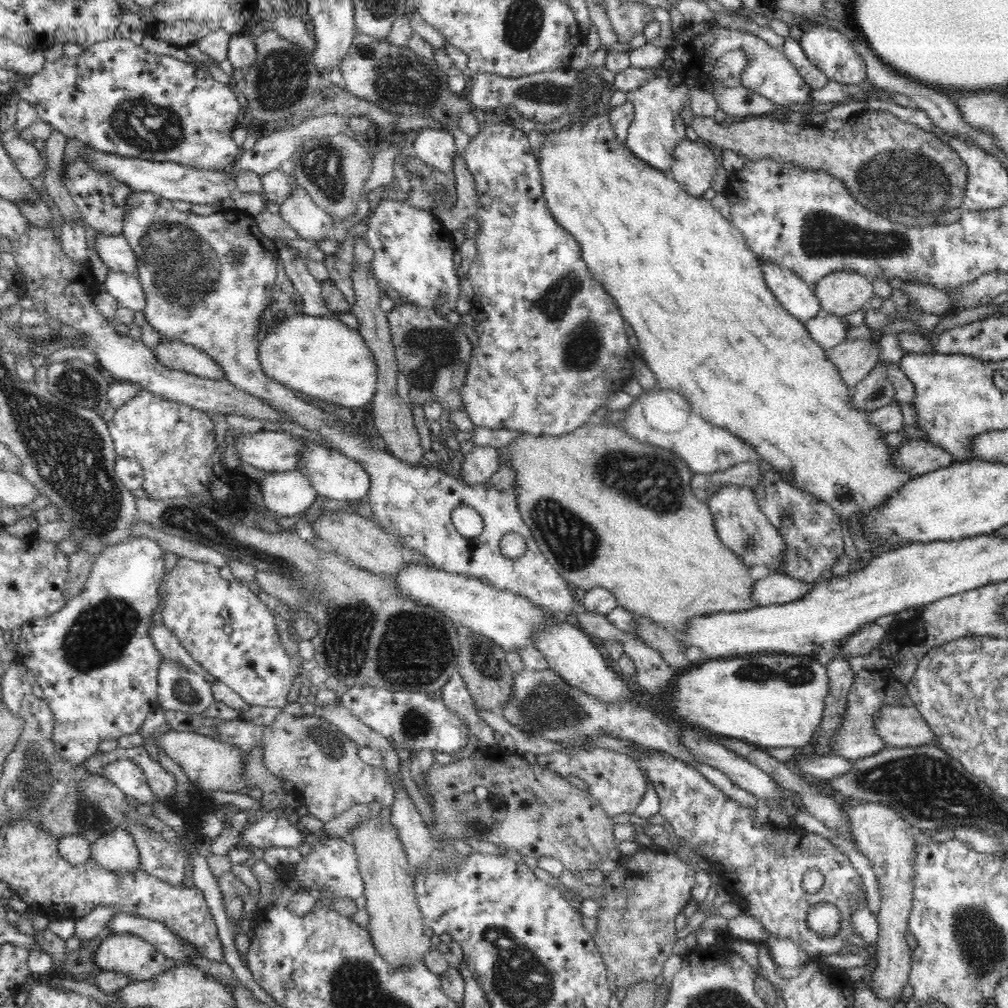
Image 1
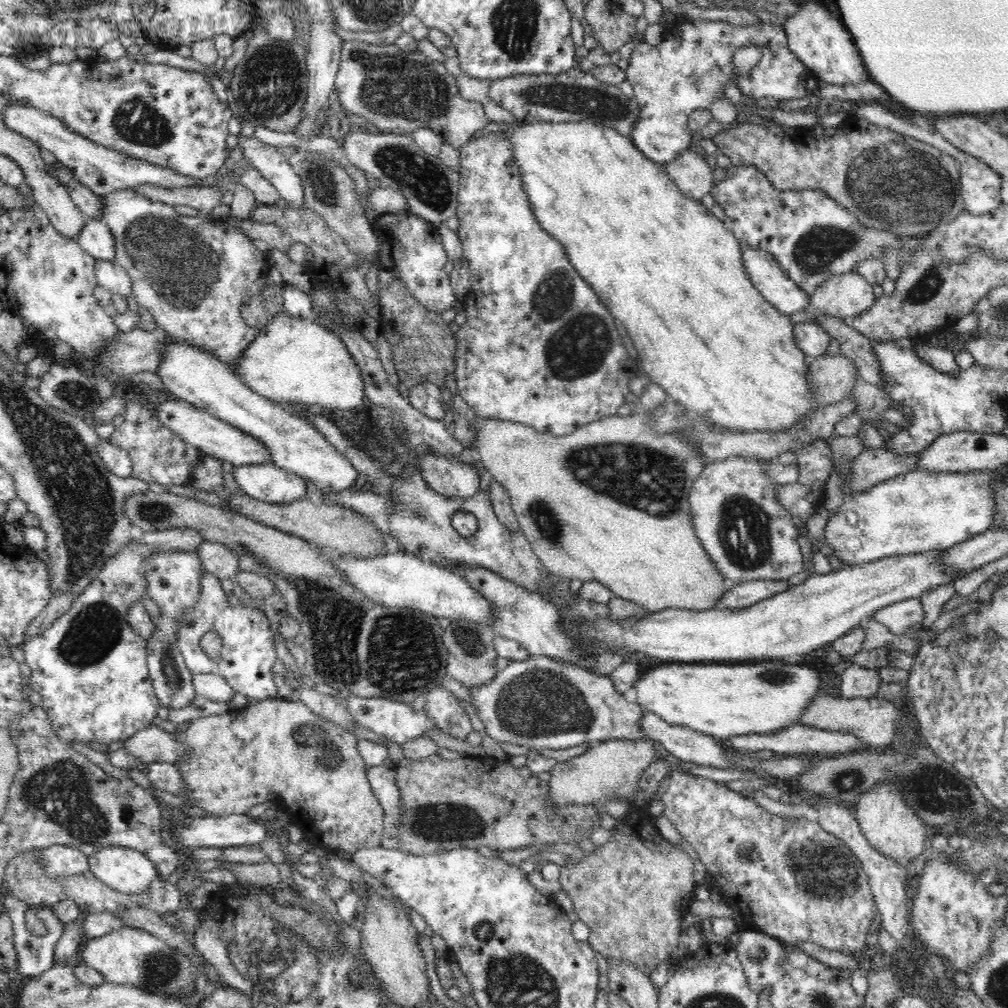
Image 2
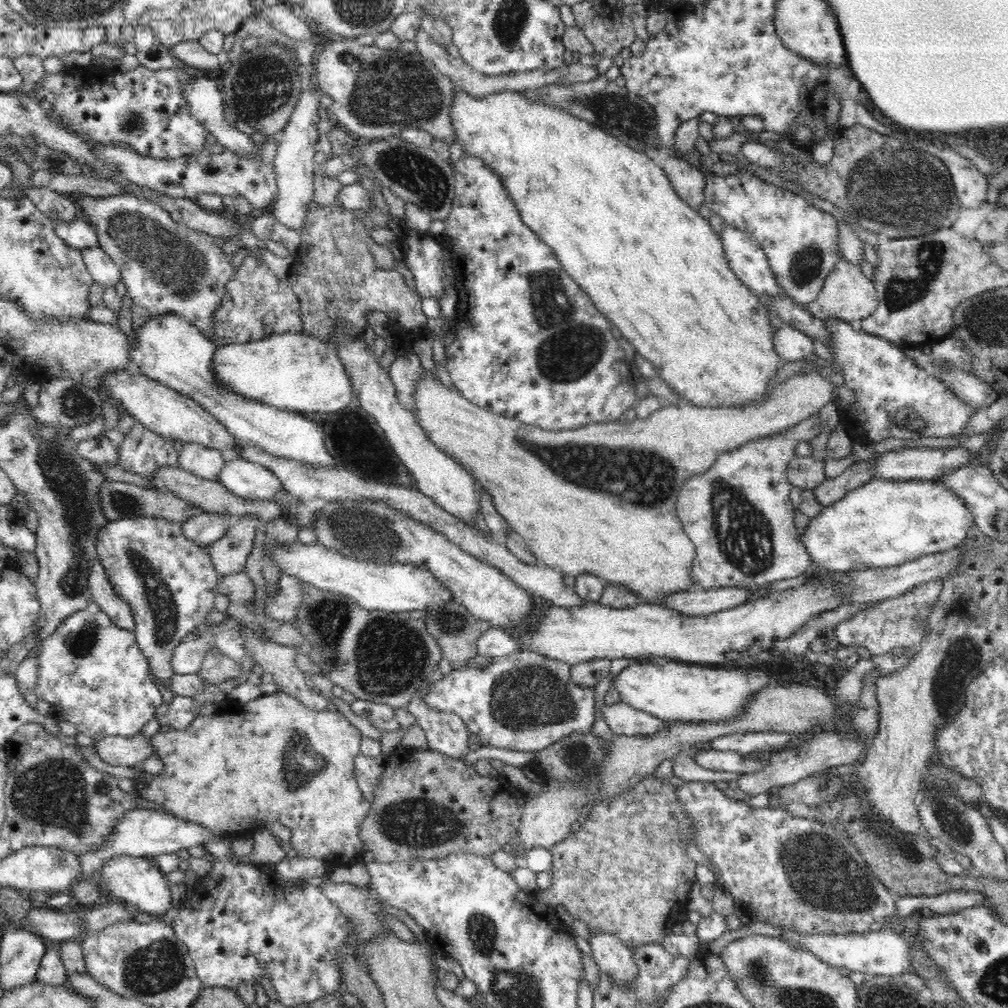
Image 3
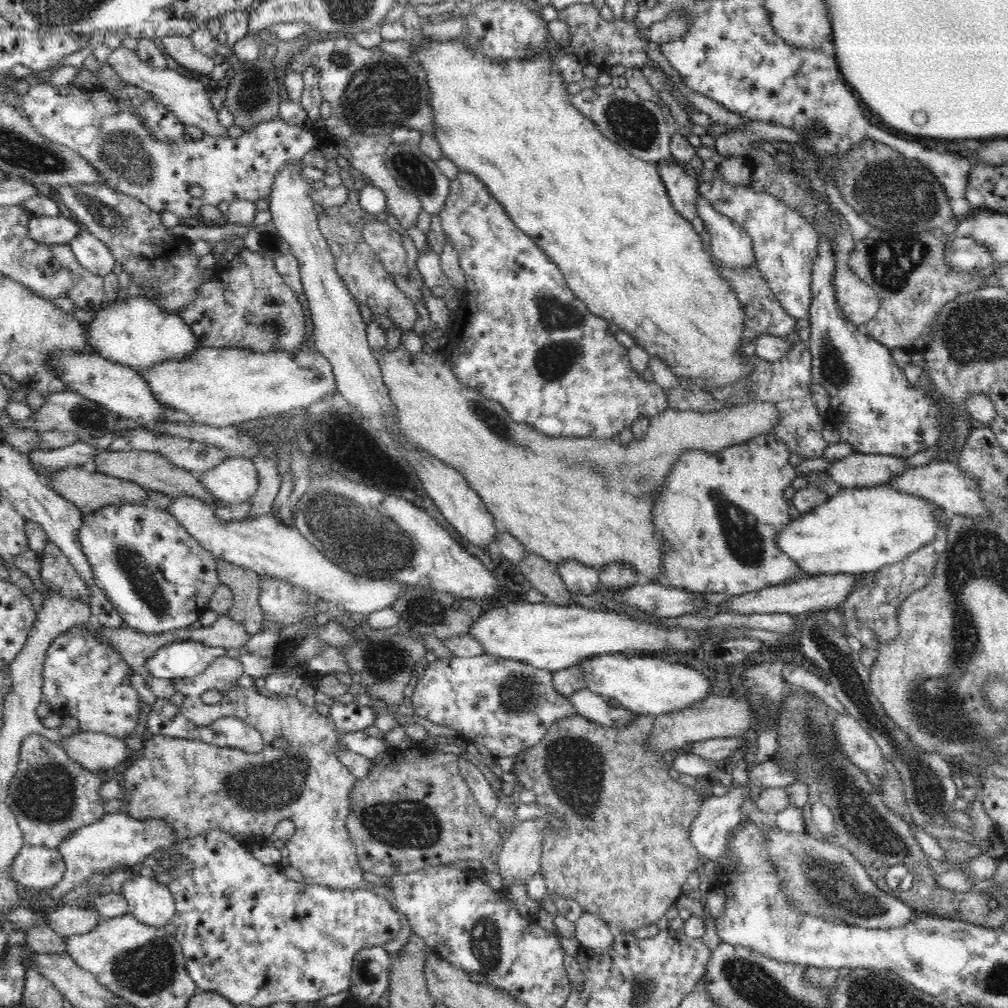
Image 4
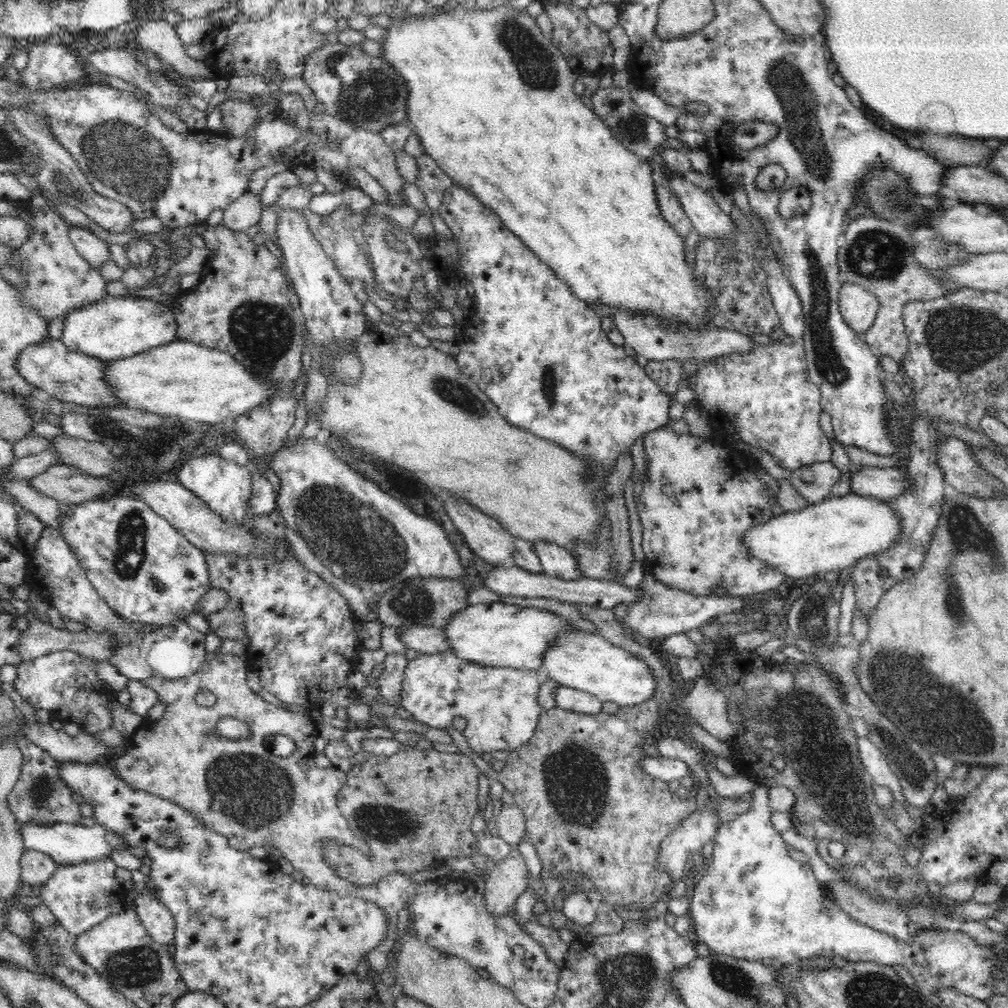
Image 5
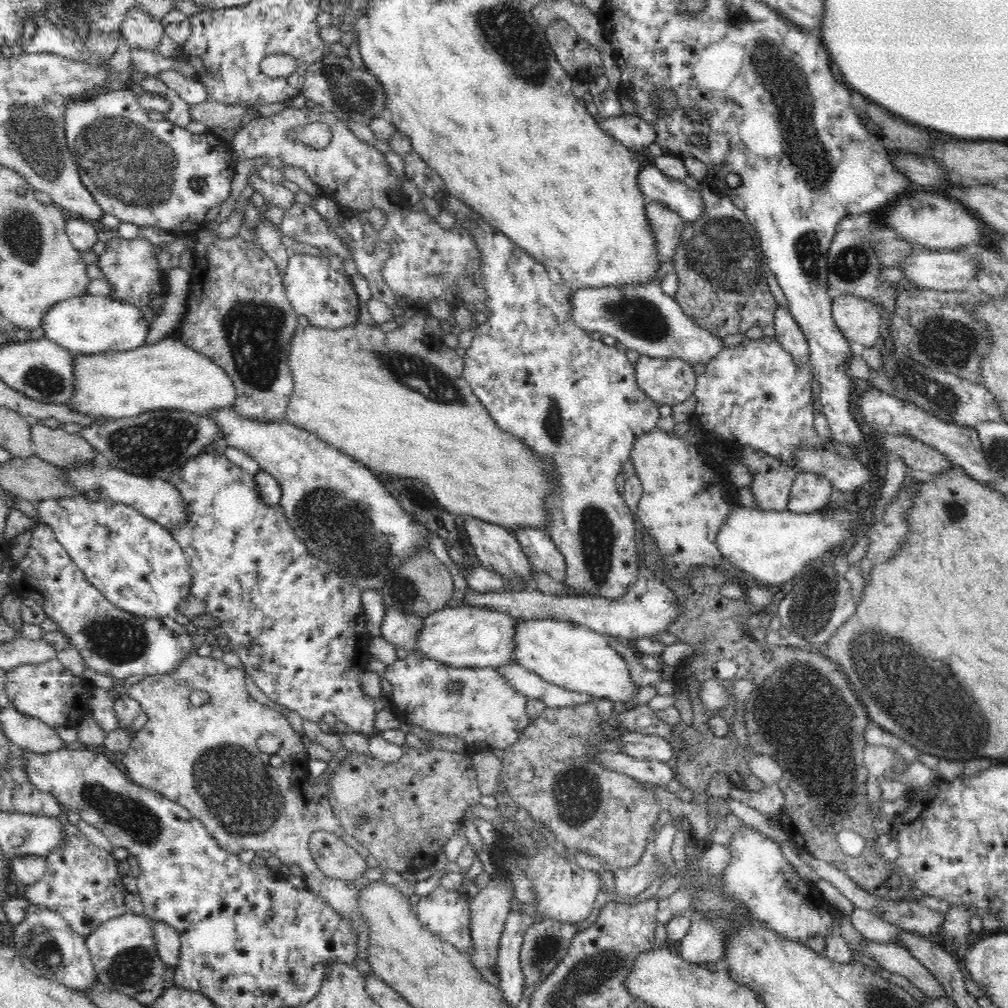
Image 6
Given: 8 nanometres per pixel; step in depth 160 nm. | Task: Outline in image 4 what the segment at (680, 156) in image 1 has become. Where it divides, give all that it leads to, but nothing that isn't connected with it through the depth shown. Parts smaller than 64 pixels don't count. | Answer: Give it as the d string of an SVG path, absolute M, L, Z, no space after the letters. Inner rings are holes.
M663 160L657 163L656 167L664 181L674 210L691 221L697 213L696 201L700 196L699 182L672 160Z

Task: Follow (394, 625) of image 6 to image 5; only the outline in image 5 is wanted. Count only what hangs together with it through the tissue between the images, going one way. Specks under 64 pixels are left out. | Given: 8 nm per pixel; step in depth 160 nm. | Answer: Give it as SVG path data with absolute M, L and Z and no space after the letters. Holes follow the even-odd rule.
M432 625L399 626L402 633L397 634L406 648L421 653L434 654L451 651L444 629Z

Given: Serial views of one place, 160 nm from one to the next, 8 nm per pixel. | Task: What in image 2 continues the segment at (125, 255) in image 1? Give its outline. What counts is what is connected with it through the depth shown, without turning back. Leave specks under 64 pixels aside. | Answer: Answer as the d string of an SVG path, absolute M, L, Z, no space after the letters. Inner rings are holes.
M86 219L77 236L78 244L95 259L115 260L114 235L108 225L100 219Z

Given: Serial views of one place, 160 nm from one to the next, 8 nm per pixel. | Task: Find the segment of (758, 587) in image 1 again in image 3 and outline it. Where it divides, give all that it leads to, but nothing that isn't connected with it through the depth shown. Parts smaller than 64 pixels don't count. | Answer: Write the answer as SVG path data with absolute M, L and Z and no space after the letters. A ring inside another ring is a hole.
M693 588L670 594L661 605L688 616L707 616L748 603L753 591L742 588Z

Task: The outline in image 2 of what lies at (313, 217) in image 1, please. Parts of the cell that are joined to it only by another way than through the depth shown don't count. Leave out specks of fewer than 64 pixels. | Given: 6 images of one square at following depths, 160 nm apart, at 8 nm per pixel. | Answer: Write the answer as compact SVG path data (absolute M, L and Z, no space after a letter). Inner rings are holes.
M238 135L236 147L242 148L243 158L249 162L249 166L272 183L279 196L289 203L290 209L306 208L304 186L296 168L288 163L288 155L254 136Z

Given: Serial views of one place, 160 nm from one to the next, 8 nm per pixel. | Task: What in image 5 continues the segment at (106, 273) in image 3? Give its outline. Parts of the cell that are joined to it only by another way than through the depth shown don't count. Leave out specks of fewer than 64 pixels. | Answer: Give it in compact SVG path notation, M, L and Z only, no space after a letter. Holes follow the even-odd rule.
M71 226L69 237L84 260L100 268L110 257L109 244L101 240L87 227Z

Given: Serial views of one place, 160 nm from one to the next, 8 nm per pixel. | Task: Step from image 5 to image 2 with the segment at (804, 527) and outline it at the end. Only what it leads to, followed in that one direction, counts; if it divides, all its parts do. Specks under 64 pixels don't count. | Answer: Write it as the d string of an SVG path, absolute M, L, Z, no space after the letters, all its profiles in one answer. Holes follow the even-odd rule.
M982 470L972 472L924 472L910 471L901 474L900 476L892 477L891 479L879 482L876 486L865 489L857 493L852 493L844 499L840 508L828 519L824 534L821 538L826 541L827 545L834 550L834 561L837 565L847 564L848 567L877 562L886 558L894 556L905 556L914 554L923 554L931 551L944 551L952 546L966 542L970 538L992 529L992 522L994 522L995 502L991 497L991 484L994 481L1004 483L1004 476L1002 470Z

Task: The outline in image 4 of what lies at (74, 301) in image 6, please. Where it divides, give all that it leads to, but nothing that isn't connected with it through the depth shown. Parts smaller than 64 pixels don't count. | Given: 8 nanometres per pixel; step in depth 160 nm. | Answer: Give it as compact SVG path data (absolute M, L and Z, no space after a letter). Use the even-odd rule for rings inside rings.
M145 296L106 303L86 325L86 336L93 352L136 371L170 359L181 359L200 347L190 326L176 312L160 308Z

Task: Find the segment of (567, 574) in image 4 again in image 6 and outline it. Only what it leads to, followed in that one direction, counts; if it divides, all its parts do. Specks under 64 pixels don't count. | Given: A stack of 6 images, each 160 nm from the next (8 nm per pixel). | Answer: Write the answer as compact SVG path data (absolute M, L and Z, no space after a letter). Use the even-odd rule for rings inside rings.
M518 528L512 532L535 572L542 572L562 583L566 576L566 558L542 528Z

